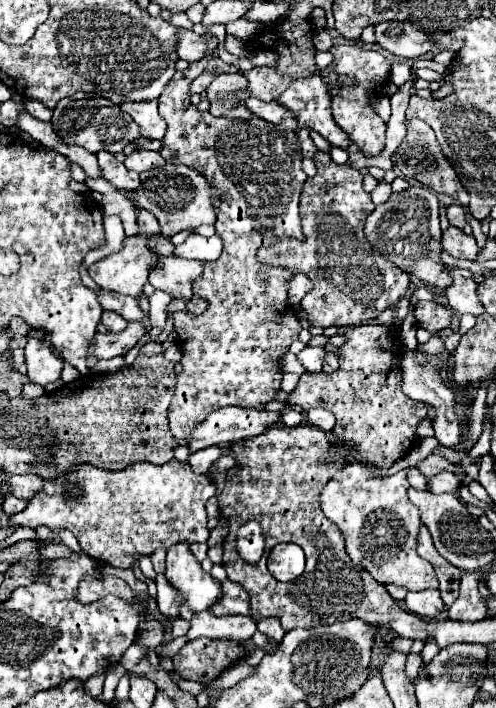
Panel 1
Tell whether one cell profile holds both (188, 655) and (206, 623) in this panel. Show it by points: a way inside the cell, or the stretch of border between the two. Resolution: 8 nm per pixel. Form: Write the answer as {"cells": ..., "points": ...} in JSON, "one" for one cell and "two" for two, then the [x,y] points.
{"cells":"two","points":[[187,642],[195,641],[196,639],[201,639],[202,637],[205,637],[212,641],[235,641],[236,643],[240,644]]}

